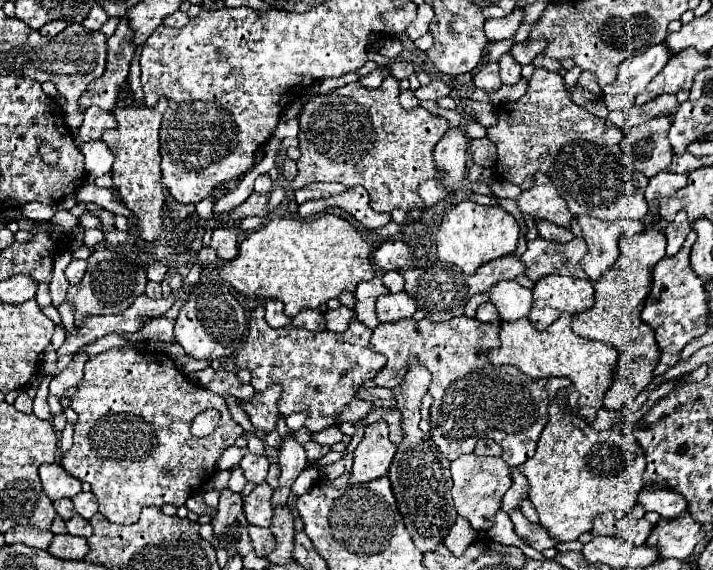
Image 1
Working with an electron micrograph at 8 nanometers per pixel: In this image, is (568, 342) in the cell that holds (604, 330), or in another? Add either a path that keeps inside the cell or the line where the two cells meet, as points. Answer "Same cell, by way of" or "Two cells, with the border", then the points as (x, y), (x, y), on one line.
Two cells, with the border (573, 316), (571, 328), (578, 337), (603, 341), (608, 343), (608, 345), (613, 345), (618, 350), (619, 363), (615, 370), (614, 380), (610, 386)

